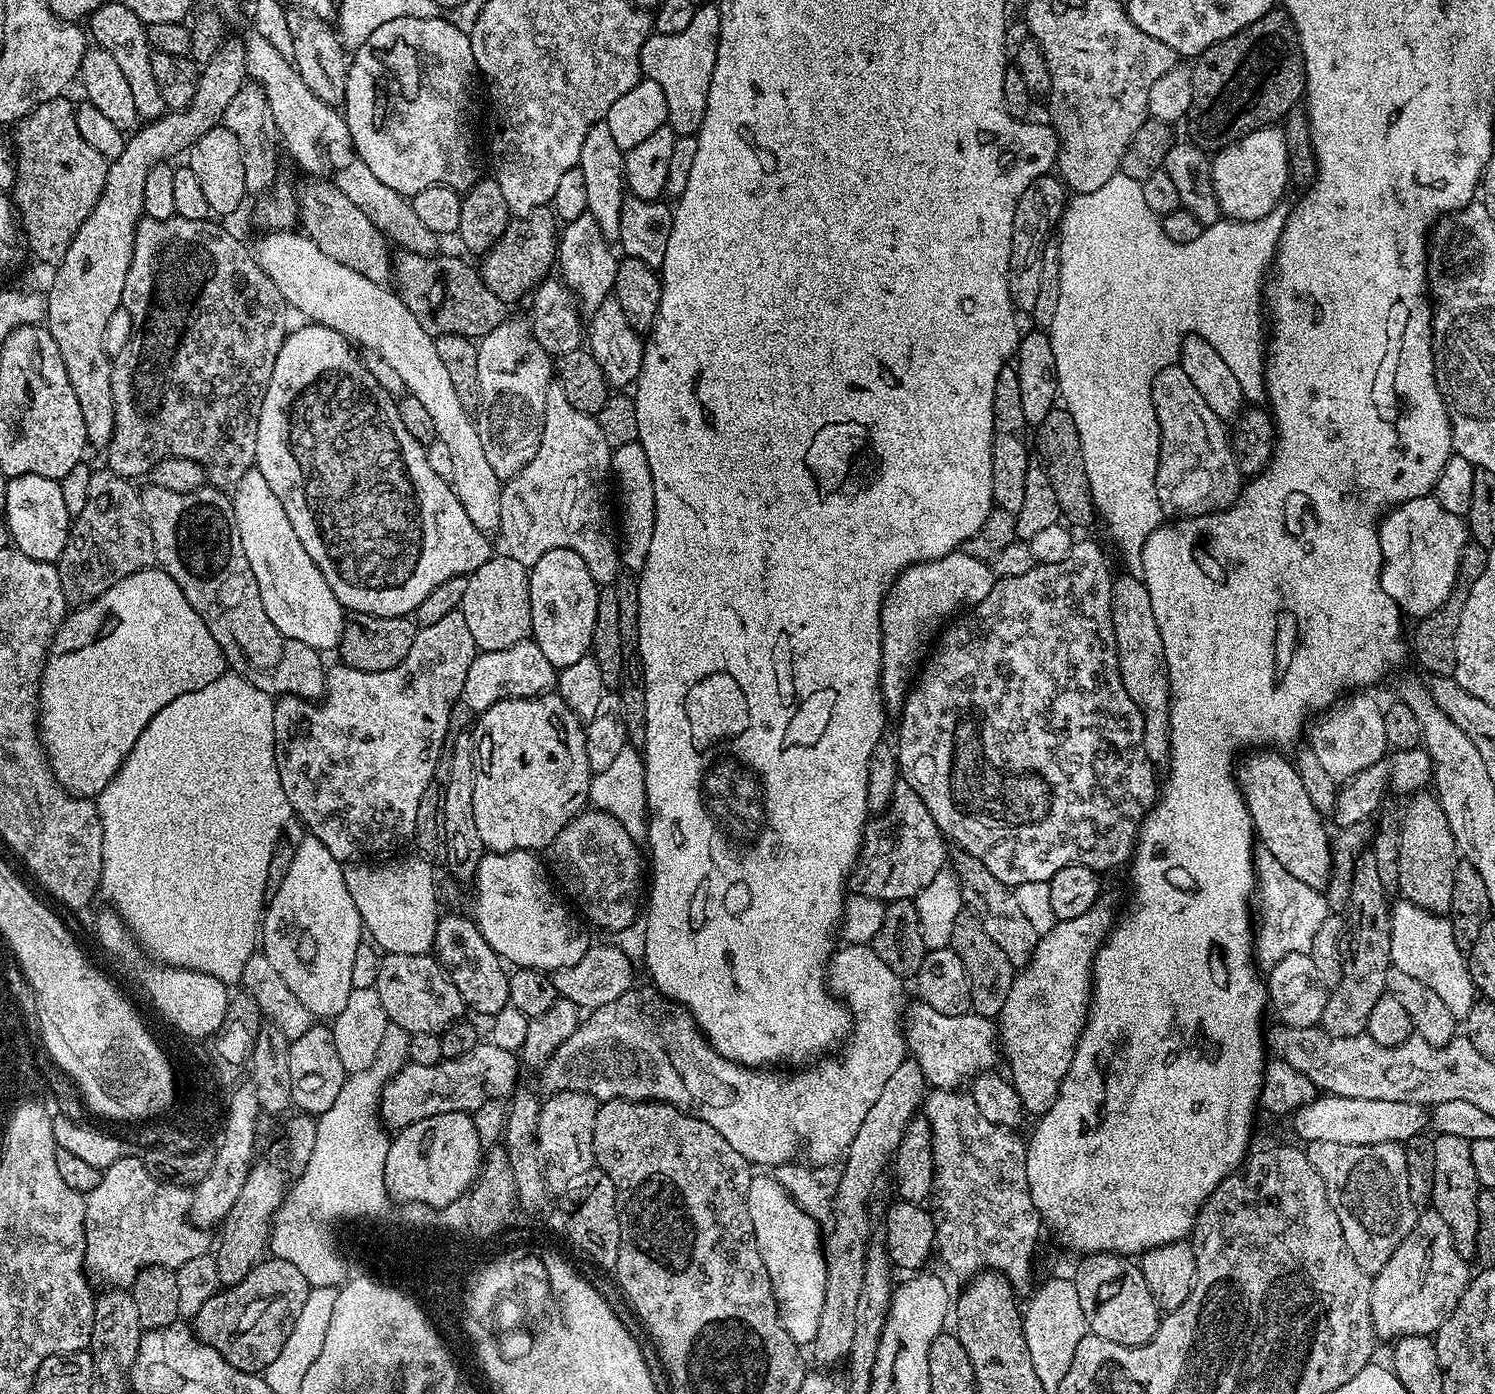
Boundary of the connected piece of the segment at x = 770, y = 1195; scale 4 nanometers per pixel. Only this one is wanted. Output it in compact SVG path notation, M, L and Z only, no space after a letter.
M753 1175L748 1191L748 1209L756 1245L762 1254L762 1262L766 1262L766 1274L770 1274L770 1282L774 1286L782 1326L796 1344L811 1345L814 1334L818 1334L818 1317L822 1314L828 1273L821 1225L810 1214L803 1212L792 1195L771 1175Z

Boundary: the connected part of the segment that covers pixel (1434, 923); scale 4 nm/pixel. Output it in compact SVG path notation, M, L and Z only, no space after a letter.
M1400 898L1397 901L1397 904L1395 901L1390 908L1392 916L1392 921L1390 922L1390 958L1392 959L1392 967L1403 970L1405 974L1411 974L1413 978L1418 978L1418 982L1422 982L1422 986L1430 986L1430 990L1434 990L1434 994L1438 994L1438 998L1442 998L1442 1002L1448 1007L1450 1014L1454 1014L1457 1022L1463 1022L1476 1004L1478 993L1468 969L1465 953L1461 952L1458 942L1454 942L1451 919L1444 914L1422 910L1422 906L1411 904L1409 900Z

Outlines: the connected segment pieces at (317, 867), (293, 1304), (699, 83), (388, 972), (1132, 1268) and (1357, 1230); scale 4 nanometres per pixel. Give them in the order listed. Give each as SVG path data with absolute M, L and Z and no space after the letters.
M304 834L292 850L290 870L286 870L286 878L282 878L282 886L271 893L262 913L262 927L258 933L262 941L262 954L282 974L282 982L290 986L294 998L312 1012L313 1017L334 1018L346 1006L346 998L350 998L353 987L350 982L354 954L362 942L362 925L358 906L354 906L354 898L350 898L350 890L346 890L344 864L318 842L311 834Z
M275 1258L261 1259L242 1282L217 1290L209 1300L202 1302L194 1317L194 1331L204 1343L218 1350L230 1366L243 1372L263 1373L281 1353L306 1303L309 1289L298 1266Z
M701 3L686 30L681 30L678 34L653 34L642 46L640 71L647 79L662 86L662 94L666 94L667 127L677 136L695 136L702 126L702 118L706 118L710 78L714 74L714 62L718 58L719 41L719 7L715 3Z
M387 953L380 961L375 990L389 1021L409 1034L439 1034L461 1019L466 1012L462 994L458 994L458 986L454 986L440 961L432 954Z
M1094 1252L1081 1260L1084 1261L1077 1266L1074 1281L1089 1333L1127 1348L1150 1343L1156 1336L1162 1313L1150 1294L1150 1286L1146 1286L1139 1263L1115 1252Z
M1311 1142L1306 1148L1318 1178L1326 1186L1326 1198L1342 1222L1342 1238L1362 1270L1375 1274L1390 1262L1398 1242L1410 1234L1418 1215L1418 1206L1410 1202L1406 1182L1406 1154L1399 1144L1354 1146L1342 1142Z

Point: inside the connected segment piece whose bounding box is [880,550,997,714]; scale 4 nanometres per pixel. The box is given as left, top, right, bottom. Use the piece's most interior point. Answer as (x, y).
(913, 614)

